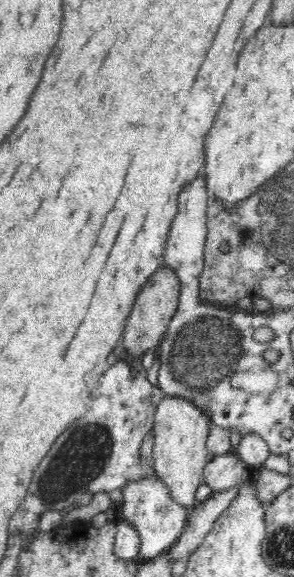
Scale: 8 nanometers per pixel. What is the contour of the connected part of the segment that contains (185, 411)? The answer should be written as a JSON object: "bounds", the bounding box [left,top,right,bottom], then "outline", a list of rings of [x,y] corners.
{"bounds":[150,396,211,509],"outline":[[[165,396],[155,411],[153,454],[150,458],[152,466],[155,474],[167,486],[171,500],[186,509],[197,505],[197,493],[203,483],[203,469],[211,458],[206,445],[210,425],[209,415],[182,397]]]}

